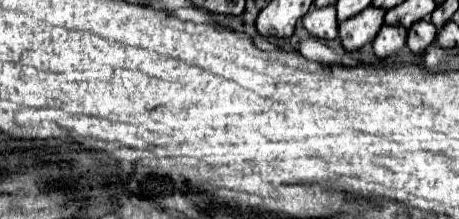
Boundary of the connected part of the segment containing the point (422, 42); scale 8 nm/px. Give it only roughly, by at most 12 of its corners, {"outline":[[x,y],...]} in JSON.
{"outline":[[419,20],[409,30],[407,46],[423,54],[435,42],[437,28]]}

